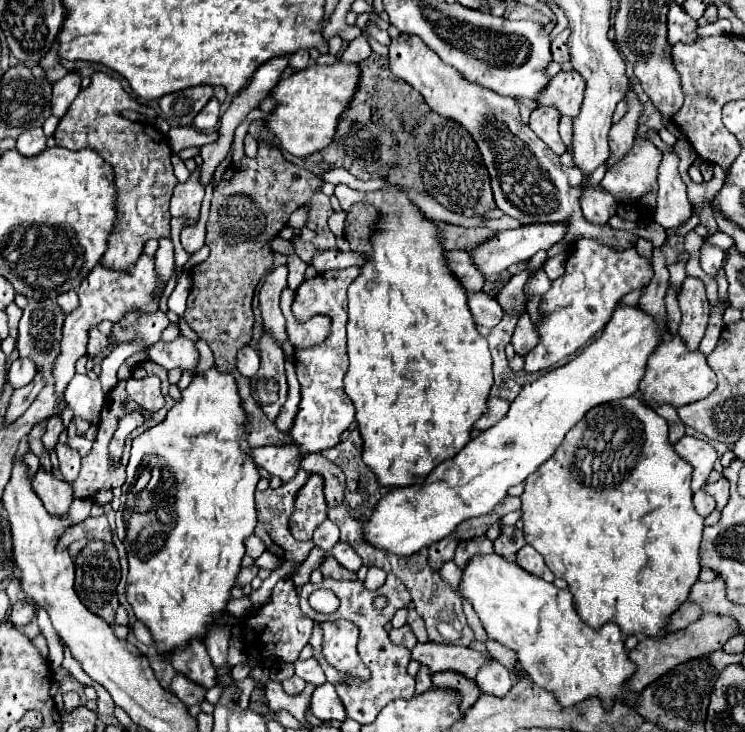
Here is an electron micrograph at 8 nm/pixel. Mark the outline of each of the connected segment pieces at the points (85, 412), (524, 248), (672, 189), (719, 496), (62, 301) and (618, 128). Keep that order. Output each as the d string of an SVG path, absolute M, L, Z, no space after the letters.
M75 375L71 383L67 385L65 391L67 407L73 409L75 415L87 419L93 423L95 417L99 417L103 403L105 403L105 393L101 389L99 379L91 379L89 375Z
M553 223L553 225L523 225L519 229L493 233L493 239L487 241L487 243L481 243L479 247L475 247L475 251L471 251L471 257L475 259L475 265L479 265L483 275L491 277L491 275L499 275L501 271L505 271L513 263L521 263L521 261L531 259L537 251L549 249L551 245L561 241L563 237L565 237L565 225L561 225L561 223Z
M673 151L665 153L659 165L655 221L665 229L679 229L693 215L693 207L687 199L687 187L677 171L677 163L679 157Z
M721 477L717 483L707 483L705 491L717 501L719 511L727 505L727 501L729 501L729 483L727 483L725 477Z
M67 291L67 293L63 293L63 295L59 295L57 297L57 303L59 303L59 307L65 311L65 313L71 313L77 305L79 305L79 299L77 299L77 291Z
M633 89L627 91L625 101L627 101L627 113L609 131L611 157L609 157L607 165L613 165L613 163L617 163L619 159L625 157L625 153L633 147L633 137L635 137L635 131L639 127L639 117L641 117L641 111L643 111L643 103L639 101L639 97Z

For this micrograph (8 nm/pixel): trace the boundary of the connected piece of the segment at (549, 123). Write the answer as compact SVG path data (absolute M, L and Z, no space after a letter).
M537 107L529 117L529 127L537 133L537 137L555 153L563 155L565 145L559 137L559 111L553 107Z

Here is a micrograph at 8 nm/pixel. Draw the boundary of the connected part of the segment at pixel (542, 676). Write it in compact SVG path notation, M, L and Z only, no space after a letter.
M497 553L473 557L463 571L459 589L481 619L487 637L513 649L517 663L531 681L553 693L563 707L577 705L589 697L601 699L607 711L611 711L615 701L627 707L639 703L639 695L627 685L635 673L635 663L627 657L619 627L607 623L599 631L591 629L577 615L569 589L557 589Z

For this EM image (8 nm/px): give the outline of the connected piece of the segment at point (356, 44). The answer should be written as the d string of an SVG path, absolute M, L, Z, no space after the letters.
M359 35L357 39L353 39L353 41L347 45L347 49L343 51L341 61L343 61L343 63L359 63L359 61L367 59L371 53L373 53L373 51L371 51L371 47L369 47L367 37Z

